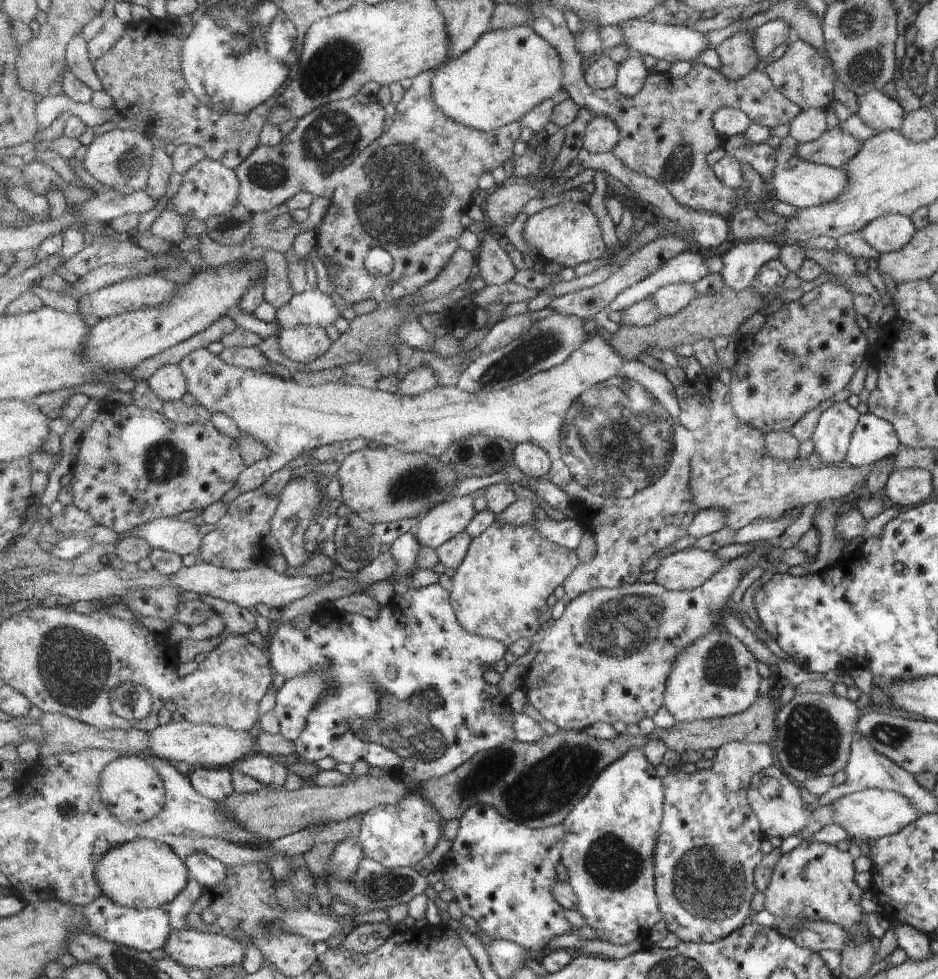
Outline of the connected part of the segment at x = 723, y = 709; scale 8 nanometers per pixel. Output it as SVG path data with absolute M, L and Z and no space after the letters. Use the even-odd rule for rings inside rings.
M719 626L679 654L675 662L675 670L671 670L670 681L666 684L665 708L675 716L678 723L692 723L700 720L713 720L713 718L725 718L741 714L749 709L755 702L757 684L760 677L757 676L757 662L753 654L749 654L733 636L723 632L725 628Z

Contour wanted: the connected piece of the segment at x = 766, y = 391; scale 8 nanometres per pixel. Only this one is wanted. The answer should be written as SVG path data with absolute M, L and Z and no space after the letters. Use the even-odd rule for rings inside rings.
M828 280L822 282L819 286L813 287L810 291L803 293L802 296L787 304L783 304L780 310L775 310L773 314L767 314L765 322L756 333L746 336L740 336L735 341L736 347L736 361L730 368L730 405L734 409L734 414L747 426L754 427L760 433L765 434L769 432L787 431L795 422L797 422L804 414L811 412L817 408L819 402L827 400L837 392L847 387L850 376L853 376L855 371L866 362L866 355L869 351L869 345L865 340L865 335L857 324L855 324L855 314L852 307L852 295L844 286L840 285L837 281Z

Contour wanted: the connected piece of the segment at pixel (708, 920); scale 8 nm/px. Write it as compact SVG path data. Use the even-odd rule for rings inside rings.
M731 741L716 749L711 762L709 769L694 773L679 770L662 778L666 804L656 846L656 893L667 929L674 932L681 941L687 942L712 943L725 938L752 916L749 900L756 891L752 872L761 860L759 844L764 837L746 792L751 776L774 765L775 756L768 743Z

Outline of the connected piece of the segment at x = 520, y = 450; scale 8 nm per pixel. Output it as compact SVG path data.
M519 443L515 448L516 466L531 479L547 478L552 468L550 454L535 443Z

